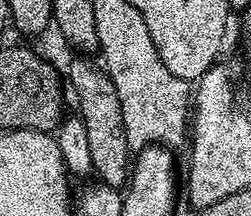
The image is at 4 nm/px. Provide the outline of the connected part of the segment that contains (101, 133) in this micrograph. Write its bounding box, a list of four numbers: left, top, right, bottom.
[66,58,134,189]

